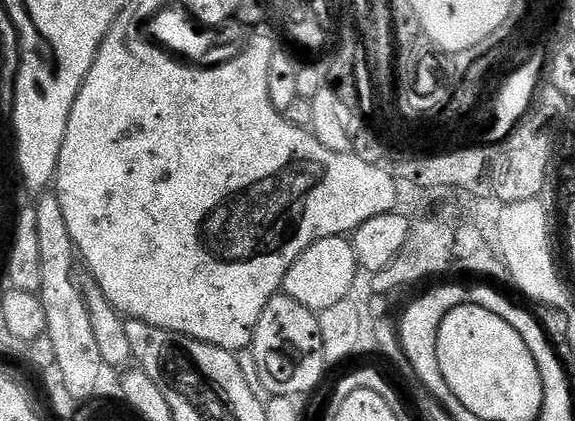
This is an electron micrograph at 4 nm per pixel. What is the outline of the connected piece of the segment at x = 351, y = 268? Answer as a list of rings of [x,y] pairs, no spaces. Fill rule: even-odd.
[[[348,237],[320,238],[291,268],[285,277],[283,293],[291,296],[291,300],[299,300],[303,308],[320,312],[331,308],[331,304],[339,304],[339,300],[350,297],[354,292],[353,285],[357,282],[359,267],[355,248]]]

